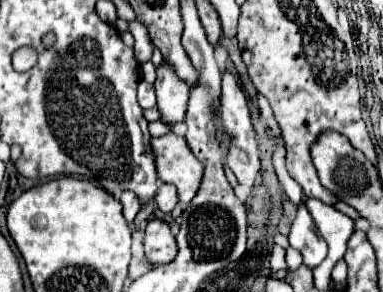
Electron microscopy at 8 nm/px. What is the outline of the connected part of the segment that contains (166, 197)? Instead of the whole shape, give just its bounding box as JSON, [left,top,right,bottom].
[155,184,177,214]

